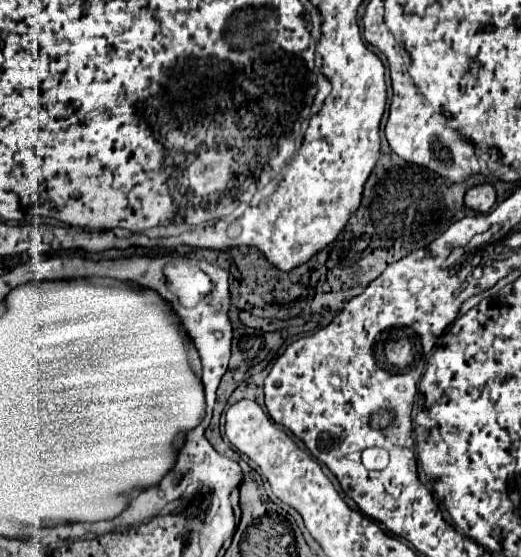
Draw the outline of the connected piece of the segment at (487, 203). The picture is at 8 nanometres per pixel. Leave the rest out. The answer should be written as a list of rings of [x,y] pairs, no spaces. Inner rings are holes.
[[[480,183],[474,185],[466,191],[466,207],[476,211],[476,213],[488,213],[492,209],[492,205],[496,203],[496,191],[490,183]]]

